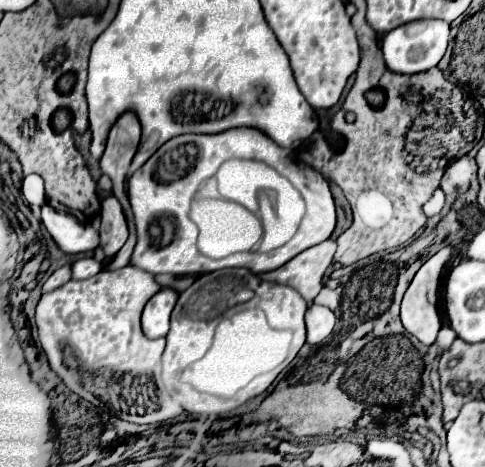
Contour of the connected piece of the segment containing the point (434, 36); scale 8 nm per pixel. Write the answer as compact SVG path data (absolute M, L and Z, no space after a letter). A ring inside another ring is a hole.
M438 19L410 21L408 25L400 25L400 29L386 33L382 41L382 51L388 69L394 73L412 75L436 67L448 49L448 35L450 35L450 23Z

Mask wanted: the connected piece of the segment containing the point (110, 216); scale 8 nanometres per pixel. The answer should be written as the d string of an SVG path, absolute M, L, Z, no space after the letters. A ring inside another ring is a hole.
M110 191L102 201L102 225L100 225L100 247L108 259L112 259L128 239L128 223L122 213L118 197Z

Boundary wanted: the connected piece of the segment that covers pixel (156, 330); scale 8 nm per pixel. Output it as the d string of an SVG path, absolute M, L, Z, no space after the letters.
M164 287L160 293L156 293L156 297L148 301L142 313L142 331L148 339L166 337L170 313L176 305L176 299L178 299L178 293L170 287Z

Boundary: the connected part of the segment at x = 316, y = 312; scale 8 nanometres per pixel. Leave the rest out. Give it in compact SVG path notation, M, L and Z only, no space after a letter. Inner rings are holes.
M310 305L306 311L306 343L310 345L320 345L334 329L332 323L332 311L328 307L320 307L320 305Z

